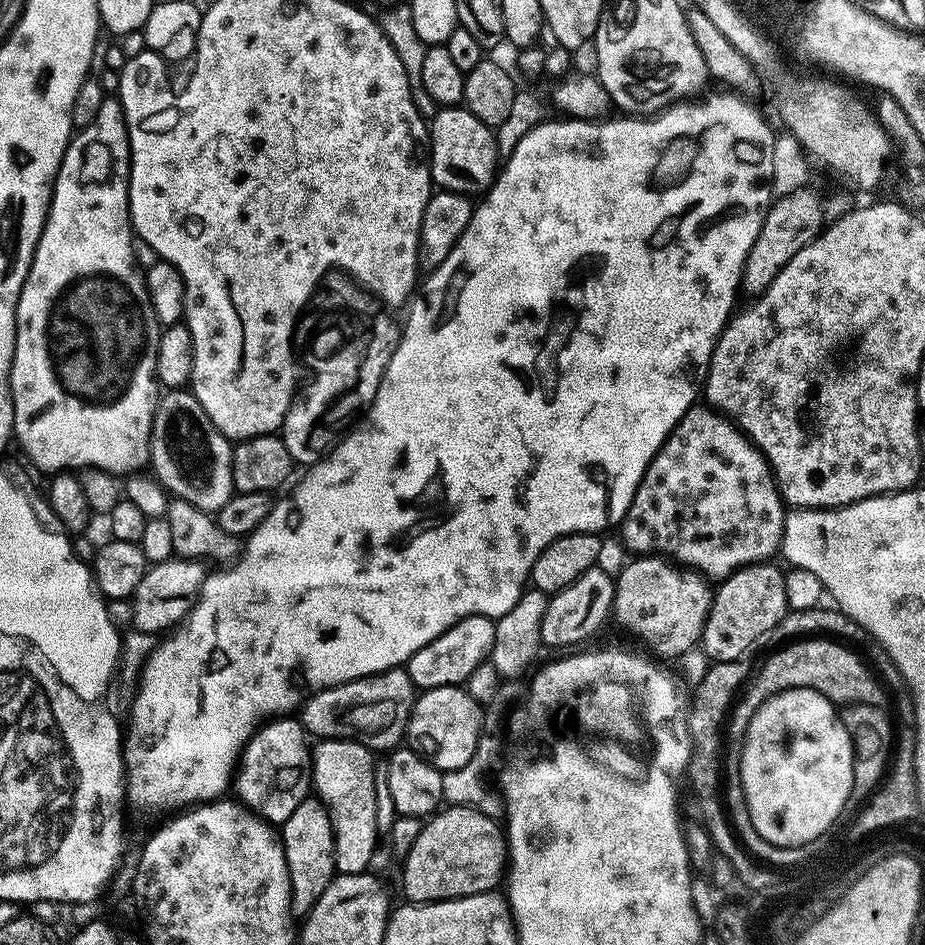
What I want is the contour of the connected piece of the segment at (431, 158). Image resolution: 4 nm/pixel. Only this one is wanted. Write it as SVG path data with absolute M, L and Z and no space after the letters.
M463 106L437 107L436 116L430 120L426 163L432 172L432 183L445 192L461 192L472 198L492 187L498 171L496 133L487 128L470 109Z

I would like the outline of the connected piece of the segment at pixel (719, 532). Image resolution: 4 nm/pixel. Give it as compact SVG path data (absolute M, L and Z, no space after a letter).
M693 406L674 426L650 462L630 510L619 521L620 536L632 554L663 554L719 582L748 564L763 564L780 551L786 505L768 459L724 413L711 406Z

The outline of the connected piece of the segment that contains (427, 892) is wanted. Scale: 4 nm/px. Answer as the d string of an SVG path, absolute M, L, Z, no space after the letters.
M445 807L421 827L410 854L403 857L403 899L413 904L430 904L433 900L491 892L501 887L508 863L506 832L497 821L475 808Z

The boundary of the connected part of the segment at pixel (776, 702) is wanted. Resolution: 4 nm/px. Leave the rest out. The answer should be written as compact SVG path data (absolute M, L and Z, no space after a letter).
M795 688L794 690L782 690L774 694L764 702L754 714L750 722L747 734L744 735L744 749L740 755L740 777L742 778L742 790L746 790L746 806L750 806L750 822L754 822L754 830L779 848L801 849L804 843L814 842L824 833L827 833L832 823L840 816L840 811L848 808L850 790L854 782L854 754L852 753L852 739L846 730L841 713L837 705L832 704L822 694L818 694L809 688Z

